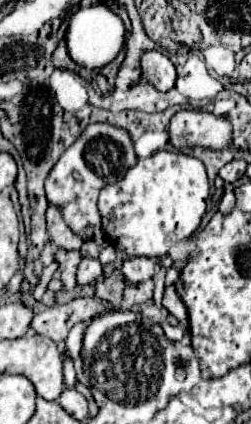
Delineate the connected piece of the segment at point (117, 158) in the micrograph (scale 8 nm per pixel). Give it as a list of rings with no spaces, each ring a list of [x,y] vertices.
[[[94,123],[62,153],[62,157],[46,177],[47,200],[60,207],[66,223],[74,233],[78,233],[80,237],[96,235],[94,239],[98,239],[98,245],[104,245],[102,221],[96,207],[98,191],[106,183],[114,183],[114,179],[120,179],[126,173],[126,167],[134,165],[134,159],[136,155],[126,131],[120,131],[106,123]]]

